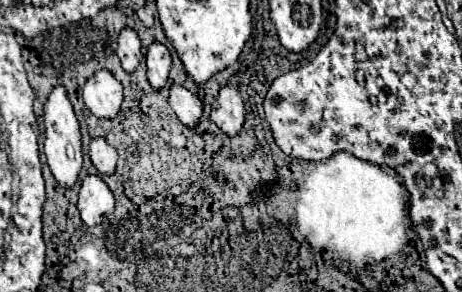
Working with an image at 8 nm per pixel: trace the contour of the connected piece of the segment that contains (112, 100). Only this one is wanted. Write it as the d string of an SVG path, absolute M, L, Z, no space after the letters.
M107 69L91 75L83 87L83 101L87 109L103 119L111 119L119 113L123 103L123 85Z

